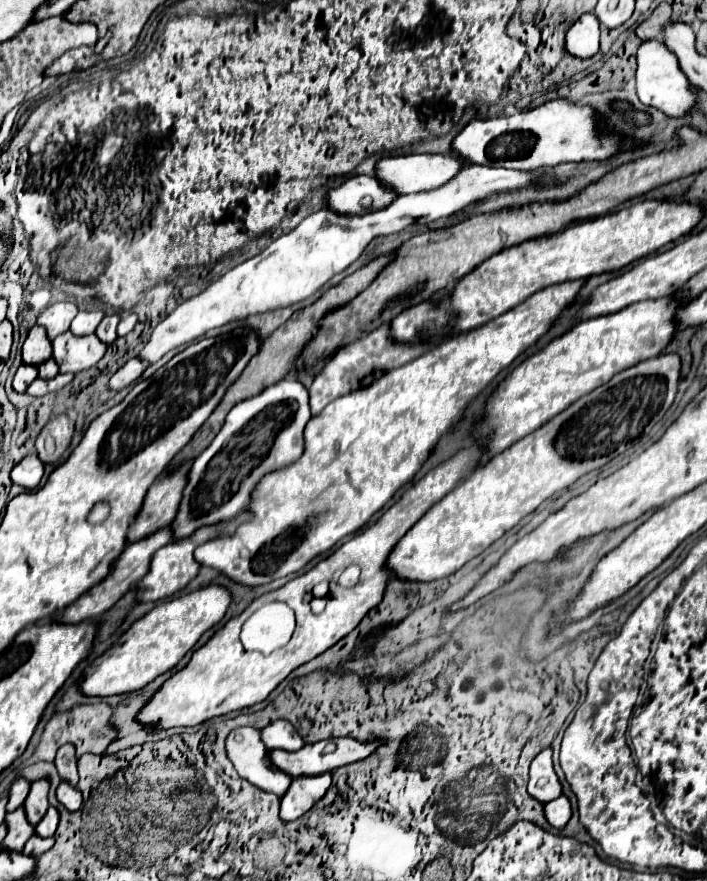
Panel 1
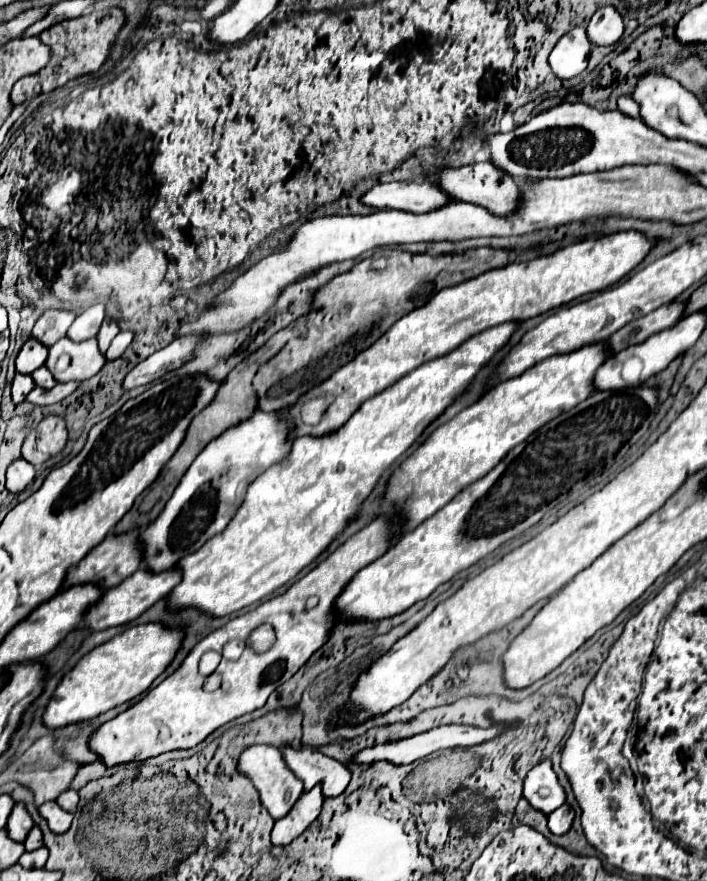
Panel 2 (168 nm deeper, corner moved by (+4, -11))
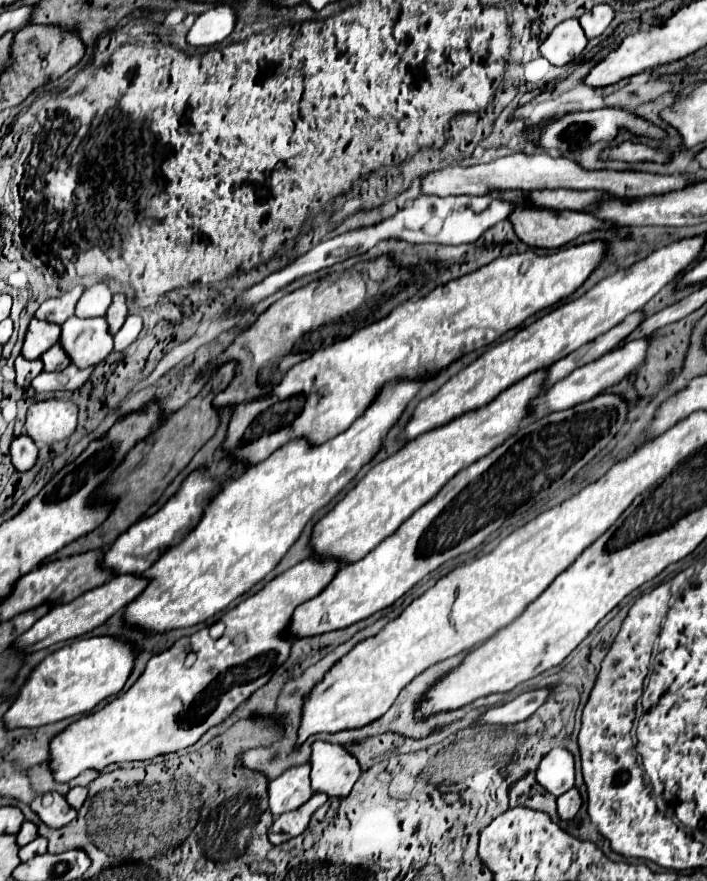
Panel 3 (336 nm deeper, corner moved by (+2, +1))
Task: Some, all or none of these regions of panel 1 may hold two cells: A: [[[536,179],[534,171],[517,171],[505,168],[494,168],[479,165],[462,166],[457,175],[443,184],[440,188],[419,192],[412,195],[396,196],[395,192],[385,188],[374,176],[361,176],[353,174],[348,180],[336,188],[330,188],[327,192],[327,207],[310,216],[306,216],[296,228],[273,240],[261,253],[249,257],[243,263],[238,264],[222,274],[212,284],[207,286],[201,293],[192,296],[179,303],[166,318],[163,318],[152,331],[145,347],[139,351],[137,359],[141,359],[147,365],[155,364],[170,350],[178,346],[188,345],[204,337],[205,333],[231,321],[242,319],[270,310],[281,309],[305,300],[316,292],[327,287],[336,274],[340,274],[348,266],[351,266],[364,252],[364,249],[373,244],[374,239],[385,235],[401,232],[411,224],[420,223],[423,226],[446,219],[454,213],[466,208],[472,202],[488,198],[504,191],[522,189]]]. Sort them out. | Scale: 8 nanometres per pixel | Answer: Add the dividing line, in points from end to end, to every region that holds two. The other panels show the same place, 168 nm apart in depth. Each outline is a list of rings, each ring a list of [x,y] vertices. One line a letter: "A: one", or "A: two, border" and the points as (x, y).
A: two, border (398, 197), (376, 211), (366, 212), (361, 215), (340, 215), (325, 208)

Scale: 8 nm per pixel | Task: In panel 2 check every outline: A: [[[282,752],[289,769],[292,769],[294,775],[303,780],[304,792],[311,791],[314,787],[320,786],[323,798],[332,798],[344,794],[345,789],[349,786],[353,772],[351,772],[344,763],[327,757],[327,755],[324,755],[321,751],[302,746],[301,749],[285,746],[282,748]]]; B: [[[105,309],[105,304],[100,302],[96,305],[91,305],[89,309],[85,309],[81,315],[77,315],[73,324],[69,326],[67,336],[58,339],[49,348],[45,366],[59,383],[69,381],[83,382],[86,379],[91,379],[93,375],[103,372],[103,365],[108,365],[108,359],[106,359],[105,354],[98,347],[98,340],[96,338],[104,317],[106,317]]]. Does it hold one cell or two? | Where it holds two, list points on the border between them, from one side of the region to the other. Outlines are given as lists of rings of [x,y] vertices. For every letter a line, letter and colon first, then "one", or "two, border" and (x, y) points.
A: one
B: two, border (66, 336), (75, 341), (84, 340), (90, 336), (95, 337)

